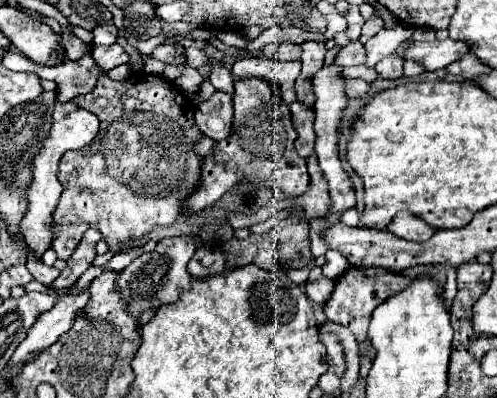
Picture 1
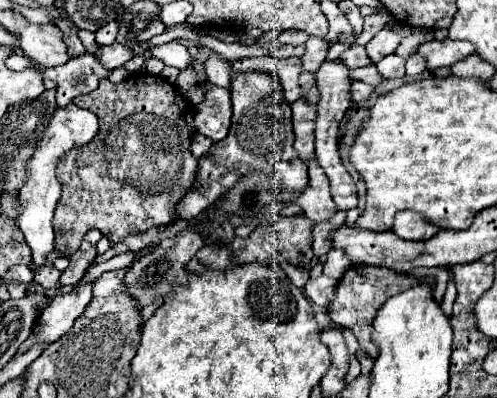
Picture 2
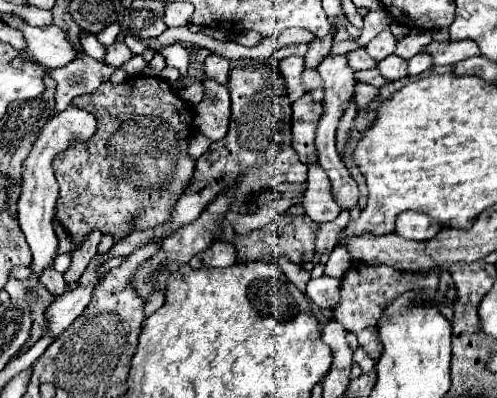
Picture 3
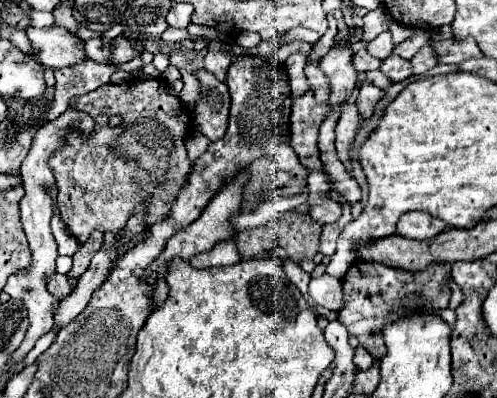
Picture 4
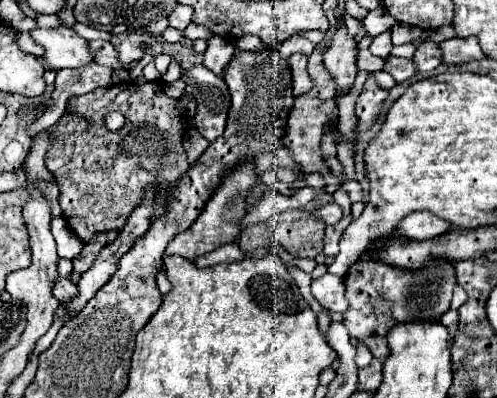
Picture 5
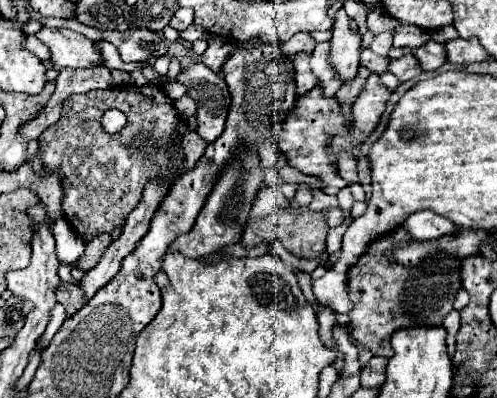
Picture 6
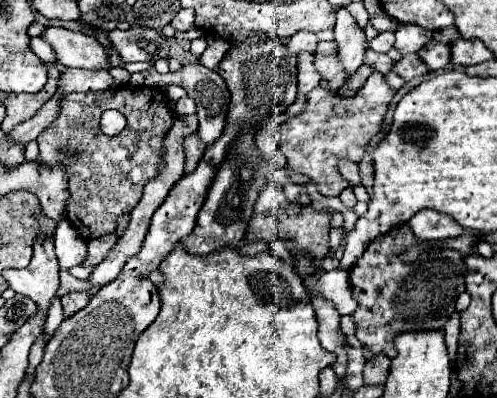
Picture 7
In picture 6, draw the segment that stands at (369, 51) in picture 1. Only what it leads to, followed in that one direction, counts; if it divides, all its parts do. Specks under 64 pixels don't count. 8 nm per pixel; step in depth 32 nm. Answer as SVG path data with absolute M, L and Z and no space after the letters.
M382 32L382 34L378 34L378 36L372 40L370 48L372 48L376 54L386 56L388 50L392 48L392 32Z

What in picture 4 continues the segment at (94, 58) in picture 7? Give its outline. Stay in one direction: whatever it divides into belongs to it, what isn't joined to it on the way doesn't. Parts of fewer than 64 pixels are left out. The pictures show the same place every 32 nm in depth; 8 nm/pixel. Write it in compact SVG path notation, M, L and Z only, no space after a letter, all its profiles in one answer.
M52 26L52 28L28 28L28 38L32 46L38 50L34 56L46 68L64 68L72 64L80 64L88 58L84 50L84 40L70 34L66 28Z

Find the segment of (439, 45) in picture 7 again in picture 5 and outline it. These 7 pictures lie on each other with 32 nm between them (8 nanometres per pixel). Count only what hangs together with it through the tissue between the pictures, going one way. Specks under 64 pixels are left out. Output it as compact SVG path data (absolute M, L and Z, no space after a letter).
M432 40L422 42L414 52L414 62L416 62L418 72L430 72L430 70L438 68L442 64L440 46L436 42L432 42Z

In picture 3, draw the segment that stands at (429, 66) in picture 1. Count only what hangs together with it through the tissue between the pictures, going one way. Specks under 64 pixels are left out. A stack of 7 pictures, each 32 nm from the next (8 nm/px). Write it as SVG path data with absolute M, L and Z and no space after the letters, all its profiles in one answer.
M472 40L430 42L426 46L426 50L434 58L434 66L436 64L458 64L460 60L466 60L466 58L472 58L472 56L480 56L480 50L476 48L476 44L472 44Z

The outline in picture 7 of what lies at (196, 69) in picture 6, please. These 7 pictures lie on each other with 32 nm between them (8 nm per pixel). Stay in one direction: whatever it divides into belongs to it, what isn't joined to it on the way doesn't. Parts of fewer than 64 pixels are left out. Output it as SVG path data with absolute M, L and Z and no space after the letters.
M200 62L196 64L188 64L188 66L182 66L180 70L176 72L168 72L168 74L160 74L156 72L154 64L150 64L148 68L150 76L150 86L156 88L156 86L168 86L168 84L178 84L182 86L188 96L196 102L196 108L198 108L198 120L200 120L200 128L198 128L198 138L208 146L208 144L214 144L222 132L224 132L224 124L226 124L226 116L228 116L228 104L230 104L230 92L228 92L228 86L226 82L222 80L222 76L216 72L216 70L210 70L210 68L204 68Z

